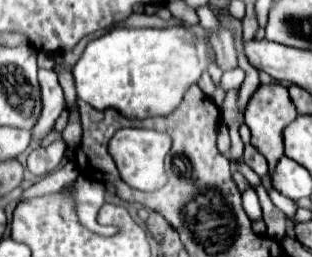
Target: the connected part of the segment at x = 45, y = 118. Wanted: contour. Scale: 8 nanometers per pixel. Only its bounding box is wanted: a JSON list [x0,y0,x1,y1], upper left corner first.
[33,69,65,141]

